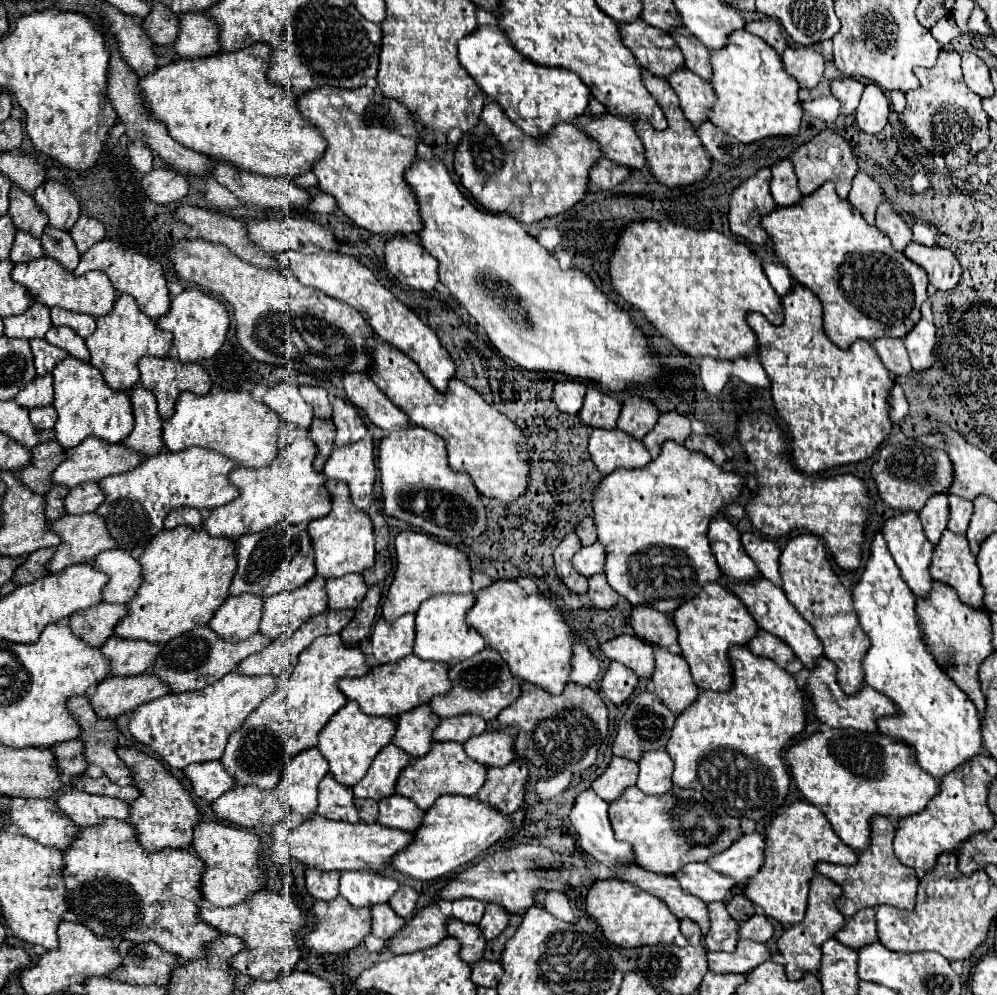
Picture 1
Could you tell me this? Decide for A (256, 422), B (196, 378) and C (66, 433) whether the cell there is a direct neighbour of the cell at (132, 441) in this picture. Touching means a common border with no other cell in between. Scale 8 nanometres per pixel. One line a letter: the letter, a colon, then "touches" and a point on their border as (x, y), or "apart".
A: touches (162, 433)
B: touches (155, 398)
C: touches (133, 416)

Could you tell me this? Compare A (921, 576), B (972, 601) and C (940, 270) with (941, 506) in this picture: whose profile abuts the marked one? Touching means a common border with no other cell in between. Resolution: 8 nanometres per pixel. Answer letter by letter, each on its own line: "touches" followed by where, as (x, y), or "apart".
A: touches (923, 531)
B: touches (941, 537)
C: apart

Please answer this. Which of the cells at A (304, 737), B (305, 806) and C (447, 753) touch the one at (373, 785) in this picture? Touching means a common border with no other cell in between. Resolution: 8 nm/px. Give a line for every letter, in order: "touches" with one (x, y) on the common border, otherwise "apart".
A: apart
B: apart
C: touches (399, 775)

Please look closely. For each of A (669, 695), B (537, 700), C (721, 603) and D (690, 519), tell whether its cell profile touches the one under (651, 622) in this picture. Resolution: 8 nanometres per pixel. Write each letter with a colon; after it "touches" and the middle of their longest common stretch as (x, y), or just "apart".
A: touches (667, 650)
B: apart
C: touches (677, 634)
D: touches (653, 608)

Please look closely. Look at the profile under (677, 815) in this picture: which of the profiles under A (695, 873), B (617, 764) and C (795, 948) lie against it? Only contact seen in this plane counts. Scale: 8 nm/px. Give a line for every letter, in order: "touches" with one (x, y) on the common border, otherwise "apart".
A: touches (689, 863)
B: touches (622, 794)
C: apart

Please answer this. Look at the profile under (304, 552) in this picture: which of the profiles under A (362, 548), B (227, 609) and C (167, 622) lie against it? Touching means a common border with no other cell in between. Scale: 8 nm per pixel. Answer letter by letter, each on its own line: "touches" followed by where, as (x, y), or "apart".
A: touches (312, 547)
B: touches (248, 593)
C: touches (235, 569)

